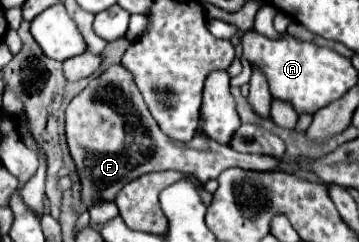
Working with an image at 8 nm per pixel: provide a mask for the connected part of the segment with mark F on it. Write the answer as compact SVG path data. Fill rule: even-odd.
M122 63L110 65L98 77L90 79L88 87L82 89L66 107L66 141L76 165L80 179L80 195L86 205L98 201L114 201L118 191L132 179L152 173L174 169L180 173L194 173L200 183L218 179L218 175L228 167L244 167L256 171L274 171L282 157L264 155L244 155L218 141L194 137L188 143L172 141L166 137L154 117L148 113L132 75Z

